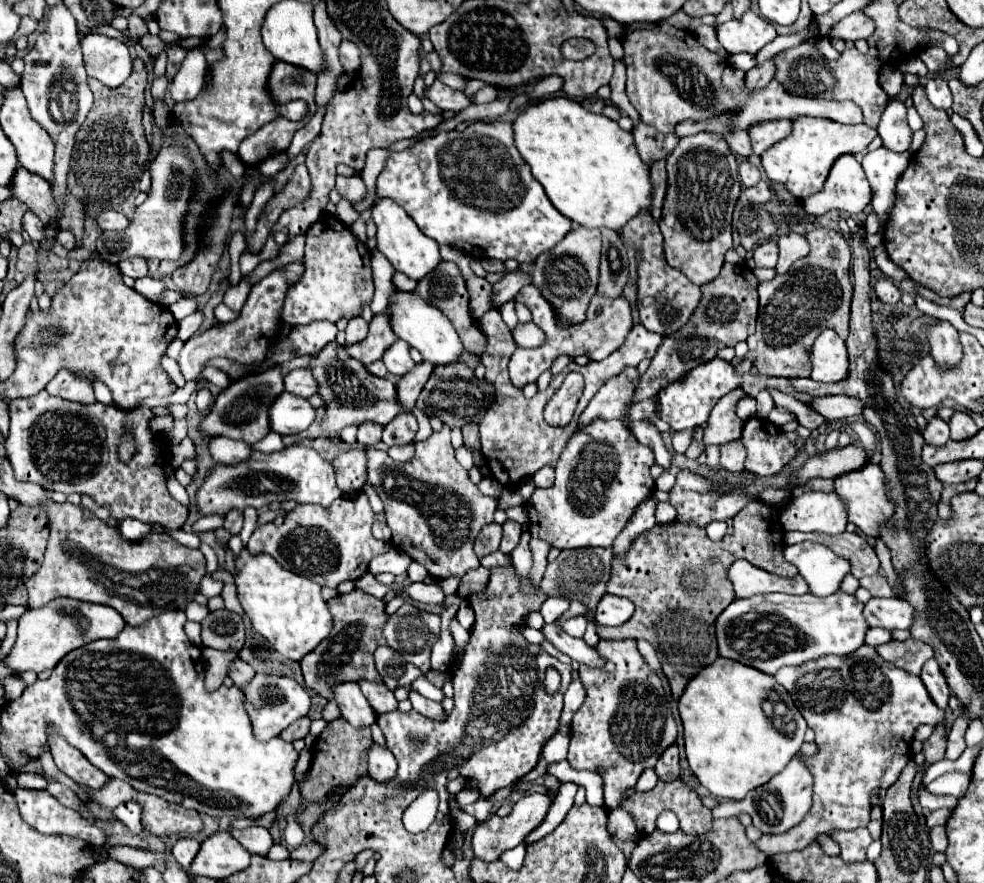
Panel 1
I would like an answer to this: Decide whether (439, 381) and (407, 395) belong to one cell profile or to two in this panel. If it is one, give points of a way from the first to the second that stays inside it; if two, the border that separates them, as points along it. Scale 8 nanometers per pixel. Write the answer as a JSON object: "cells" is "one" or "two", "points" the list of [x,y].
{"cells":"two","points":[[416,407],[417,399],[436,366]]}

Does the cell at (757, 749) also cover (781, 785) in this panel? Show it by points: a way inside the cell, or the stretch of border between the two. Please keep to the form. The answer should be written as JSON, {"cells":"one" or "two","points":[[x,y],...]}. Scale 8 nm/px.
{"cells":"two","points":[[719,801],[743,800],[747,793],[750,793],[753,789],[768,785],[775,775],[778,775],[785,769],[793,760],[793,757],[800,755]]}

